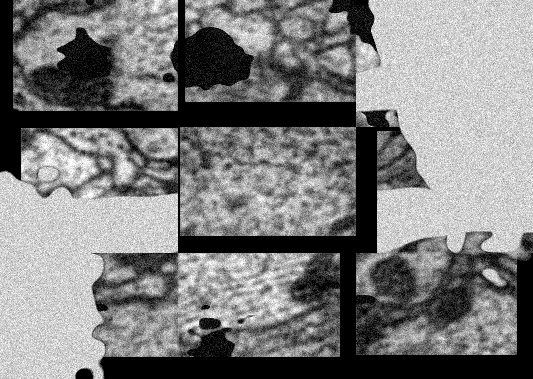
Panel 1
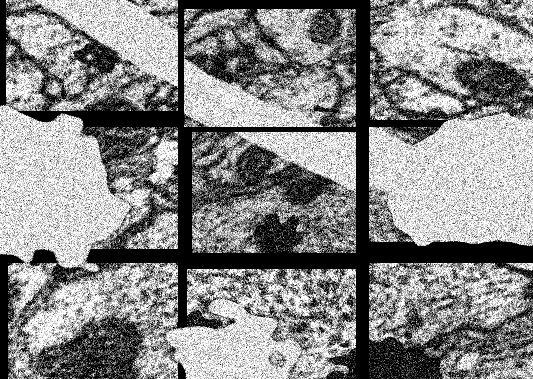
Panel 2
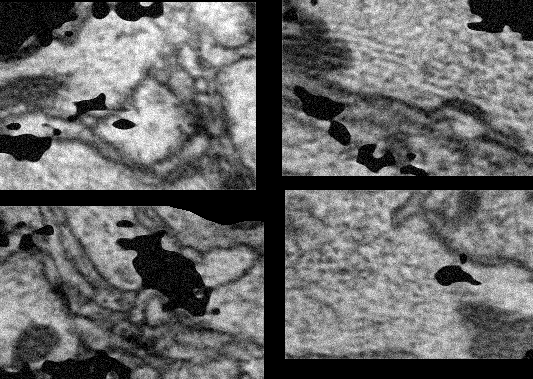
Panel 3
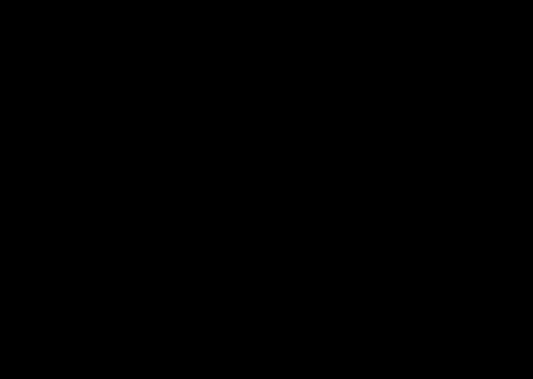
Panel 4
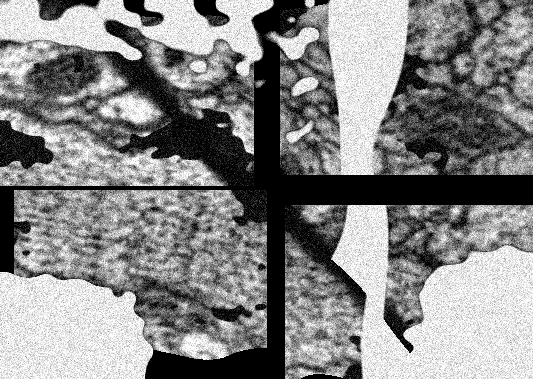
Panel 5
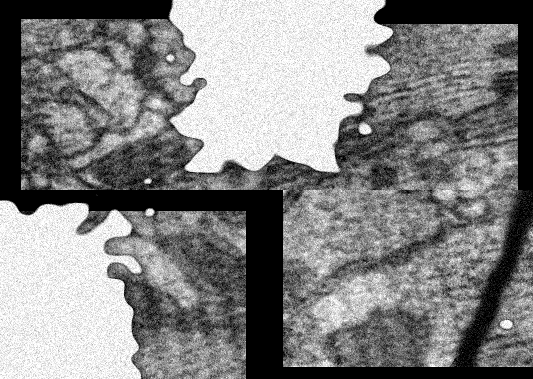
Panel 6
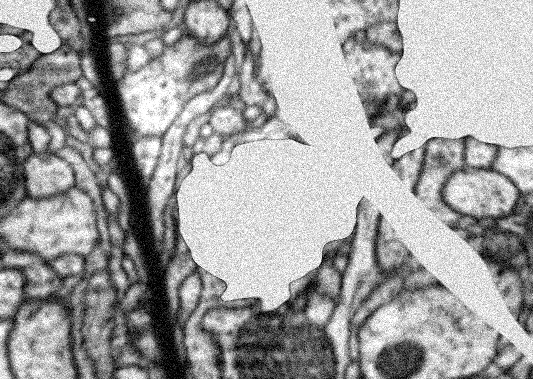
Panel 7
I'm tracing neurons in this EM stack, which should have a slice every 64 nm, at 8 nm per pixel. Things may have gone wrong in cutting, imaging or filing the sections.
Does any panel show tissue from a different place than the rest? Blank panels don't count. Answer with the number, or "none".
7

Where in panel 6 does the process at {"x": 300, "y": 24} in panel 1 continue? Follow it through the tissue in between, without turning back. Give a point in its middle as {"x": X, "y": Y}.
{"x": 443, "y": 192}

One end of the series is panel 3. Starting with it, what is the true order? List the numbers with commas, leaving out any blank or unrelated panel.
3, 1, 5, 2, 6

